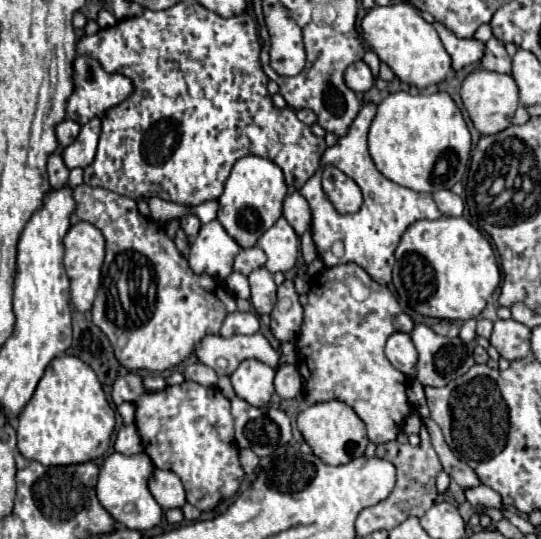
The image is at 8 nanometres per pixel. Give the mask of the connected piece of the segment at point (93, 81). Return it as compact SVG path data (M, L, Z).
M76 55L72 79L74 79L74 93L68 99L66 113L70 119L74 119L80 125L84 125L84 121L90 121L92 117L100 117L106 109L118 105L132 93L132 81L128 81L128 77L106 73L102 65L88 55Z

